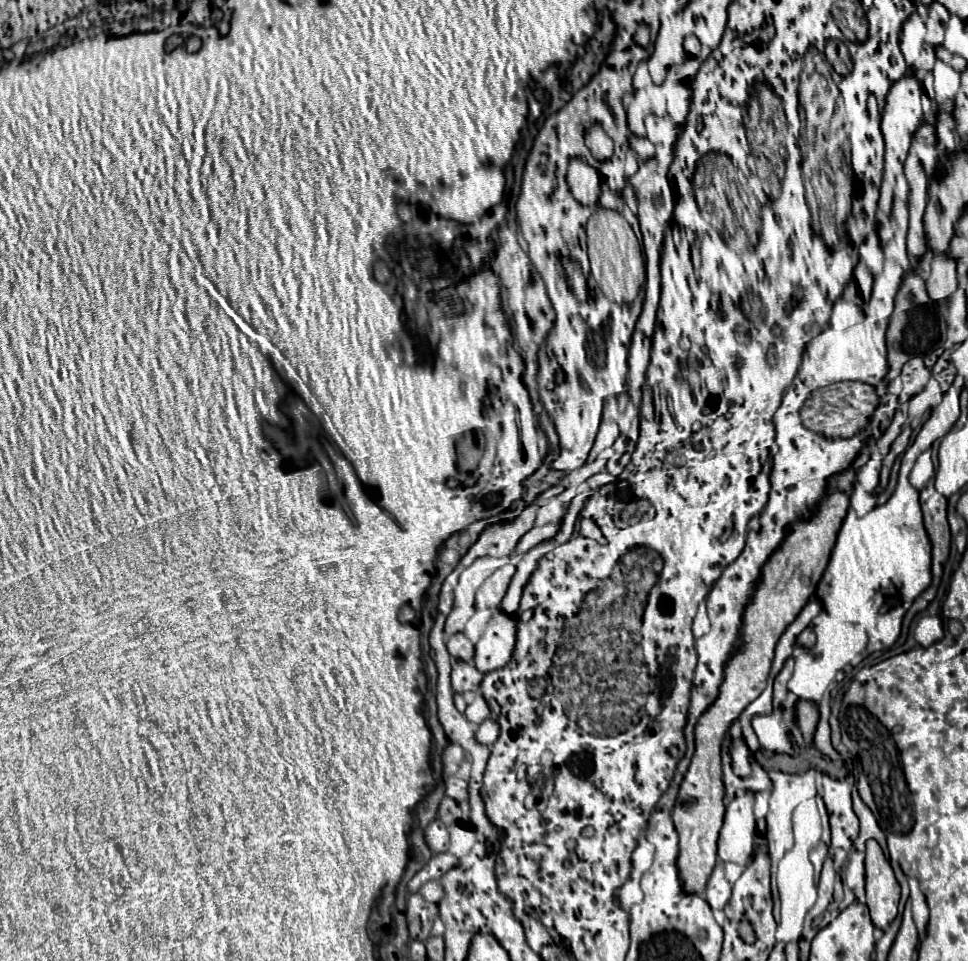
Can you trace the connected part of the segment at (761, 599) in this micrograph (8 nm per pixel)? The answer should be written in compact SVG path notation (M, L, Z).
M866 439L862 451L854 459L854 463L828 477L826 497L818 503L816 513L810 519L798 519L788 527L780 547L768 557L764 563L760 577L756 581L754 593L750 603L744 609L742 627L740 627L740 641L742 645L732 651L724 667L724 679L718 689L716 701L702 713L696 723L694 737L696 737L696 751L690 761L690 767L682 779L680 793L672 811L672 823L678 833L678 877L682 881L682 891L690 895L700 895L706 889L710 873L716 865L716 843L718 833L724 819L724 781L722 781L722 759L720 747L724 735L738 719L738 715L752 703L766 687L770 663L774 659L774 647L786 627L796 619L802 607L810 601L816 591L818 581L828 565L830 551L836 543L842 519L848 511L848 501L854 491L854 481L858 469L870 459L870 445L872 439Z

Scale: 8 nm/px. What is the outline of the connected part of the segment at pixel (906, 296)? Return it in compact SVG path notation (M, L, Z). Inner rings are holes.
M910 273L902 279L902 285L894 299L894 313L890 315L890 323L886 329L886 349L888 349L888 375L884 377L886 383L892 383L900 371L902 365L912 357L924 357L936 347L940 347L946 341L946 317L926 293L924 279L918 273Z

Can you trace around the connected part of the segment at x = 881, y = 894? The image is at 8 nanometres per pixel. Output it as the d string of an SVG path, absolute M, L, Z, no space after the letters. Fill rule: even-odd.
M866 841L866 905L874 927L886 929L896 913L900 899L900 885L894 877L890 863L886 861L876 841Z

